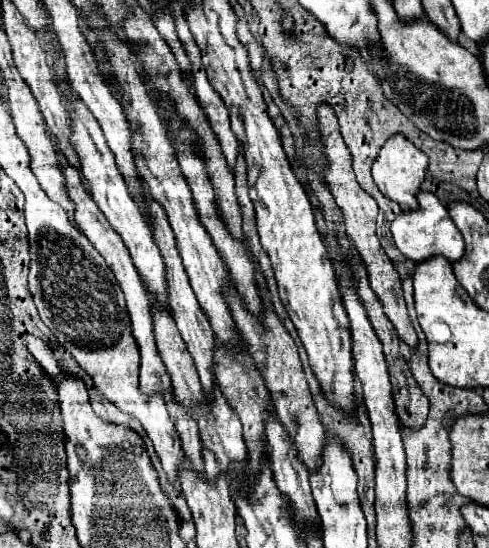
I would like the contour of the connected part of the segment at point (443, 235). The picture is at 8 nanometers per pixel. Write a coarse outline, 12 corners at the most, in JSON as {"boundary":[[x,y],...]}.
{"boundary":[[431,192],[391,224],[395,246],[413,262],[463,256],[463,236]]}

